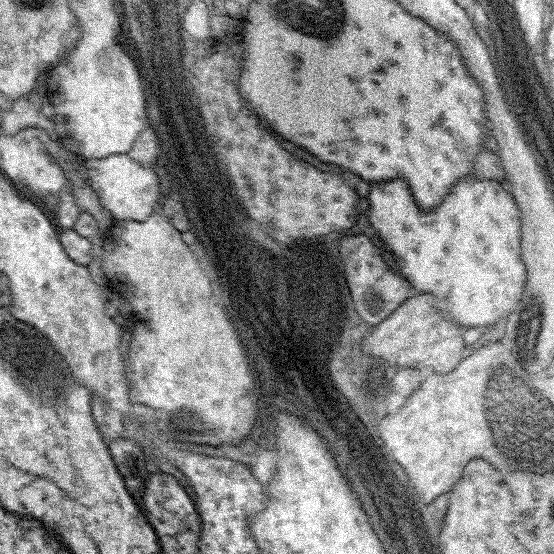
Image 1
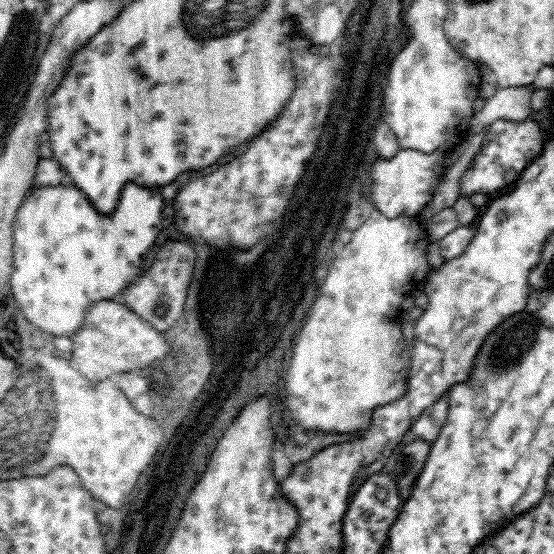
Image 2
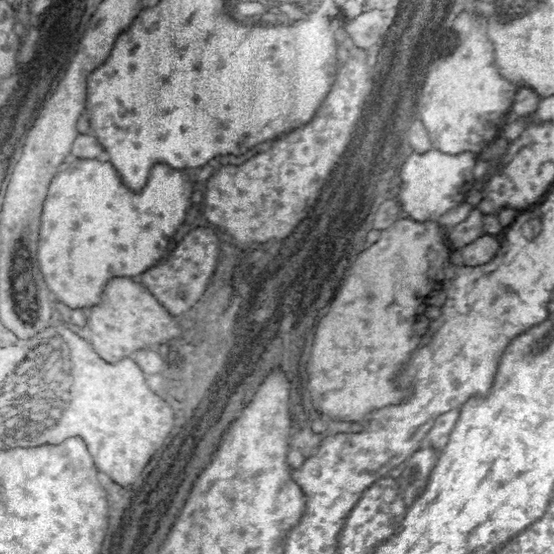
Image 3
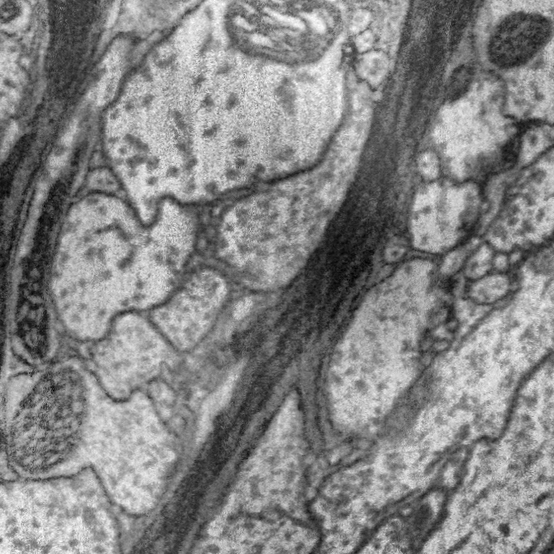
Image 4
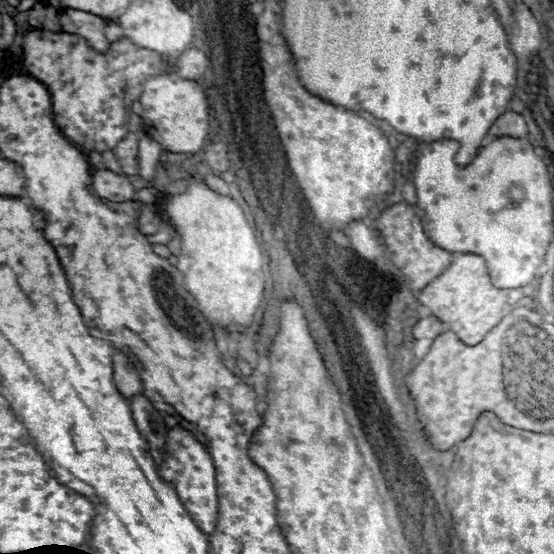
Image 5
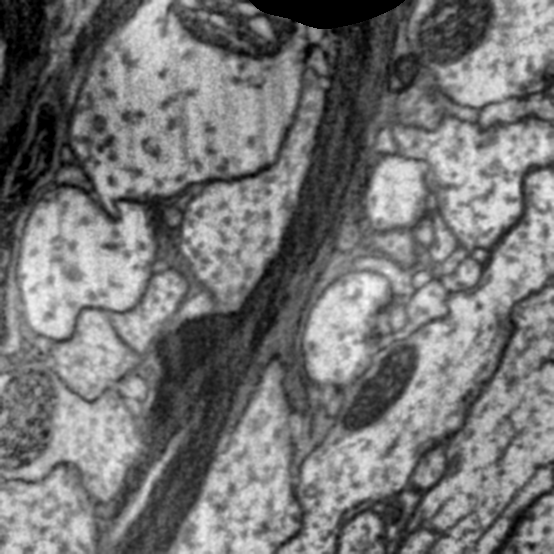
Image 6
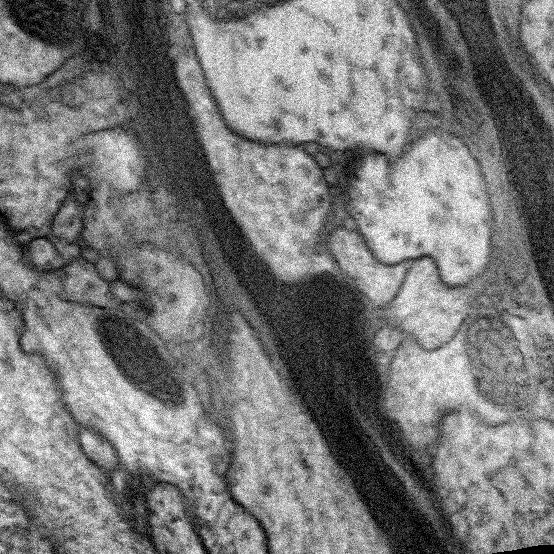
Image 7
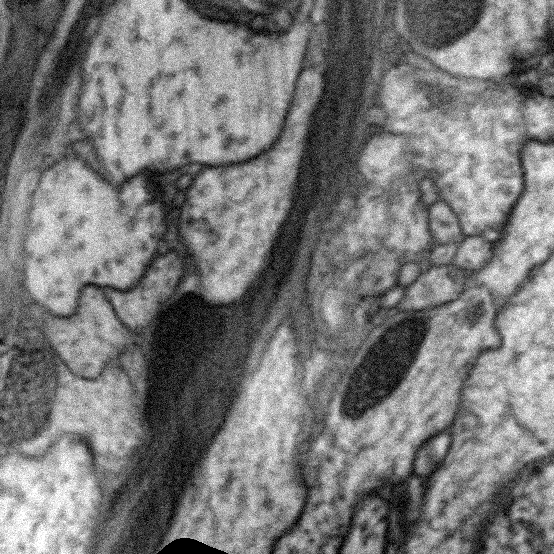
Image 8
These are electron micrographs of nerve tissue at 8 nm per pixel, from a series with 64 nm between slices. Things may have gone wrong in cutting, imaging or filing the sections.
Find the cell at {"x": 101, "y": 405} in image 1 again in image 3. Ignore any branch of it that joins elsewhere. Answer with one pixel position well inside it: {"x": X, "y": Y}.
{"x": 438, "y": 436}

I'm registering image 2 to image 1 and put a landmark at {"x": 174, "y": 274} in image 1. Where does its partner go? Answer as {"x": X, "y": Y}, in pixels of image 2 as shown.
{"x": 360, "y": 272}

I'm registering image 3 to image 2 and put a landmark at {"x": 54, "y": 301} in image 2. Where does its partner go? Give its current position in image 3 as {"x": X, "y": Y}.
{"x": 76, "y": 278}

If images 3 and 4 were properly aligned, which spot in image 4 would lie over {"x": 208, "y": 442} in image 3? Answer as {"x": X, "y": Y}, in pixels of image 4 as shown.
{"x": 219, "y": 479}

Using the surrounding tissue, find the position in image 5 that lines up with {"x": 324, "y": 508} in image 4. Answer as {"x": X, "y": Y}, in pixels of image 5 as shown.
{"x": 250, "y": 425}

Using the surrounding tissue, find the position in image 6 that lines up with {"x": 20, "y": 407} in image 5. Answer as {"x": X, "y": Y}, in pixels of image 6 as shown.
{"x": 531, "y": 501}

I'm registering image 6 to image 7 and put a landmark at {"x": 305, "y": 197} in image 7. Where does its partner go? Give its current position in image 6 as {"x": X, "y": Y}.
{"x": 203, "y": 238}

